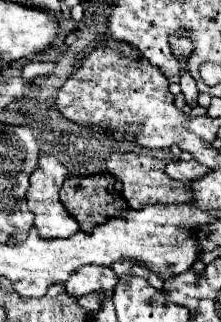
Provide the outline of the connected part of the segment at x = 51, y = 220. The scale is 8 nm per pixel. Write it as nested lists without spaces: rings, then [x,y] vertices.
[[[41,153],[39,161],[37,161],[37,169],[31,173],[31,185],[27,189],[27,205],[31,209],[31,213],[35,215],[35,229],[39,231],[39,237],[43,239],[55,239],[55,237],[71,237],[71,233],[79,231],[77,221],[63,209],[61,201],[59,201],[59,189],[63,185],[63,181],[67,179],[69,171],[65,169],[65,165],[59,163],[59,159],[55,159],[49,153]]]

